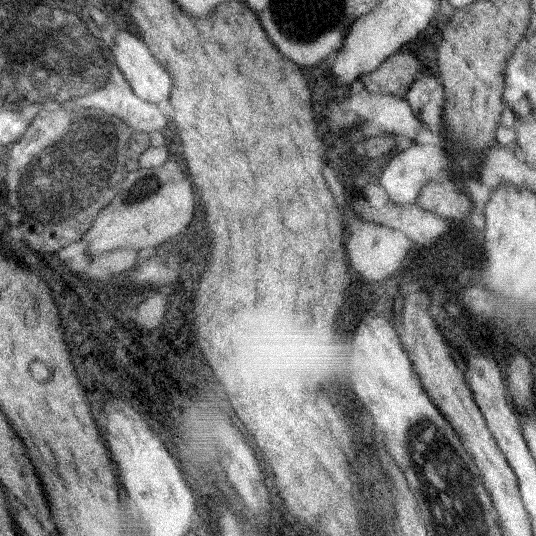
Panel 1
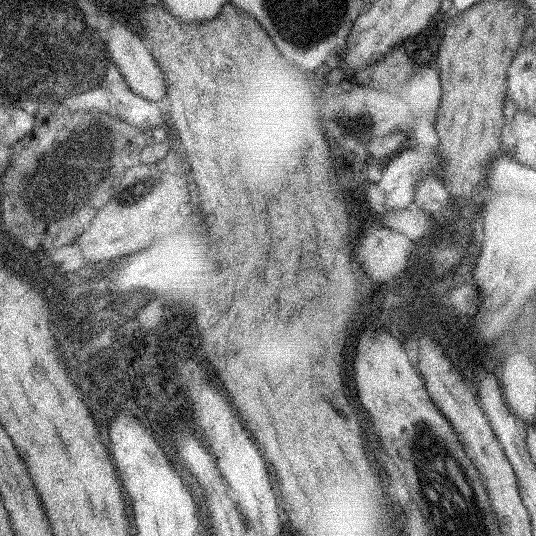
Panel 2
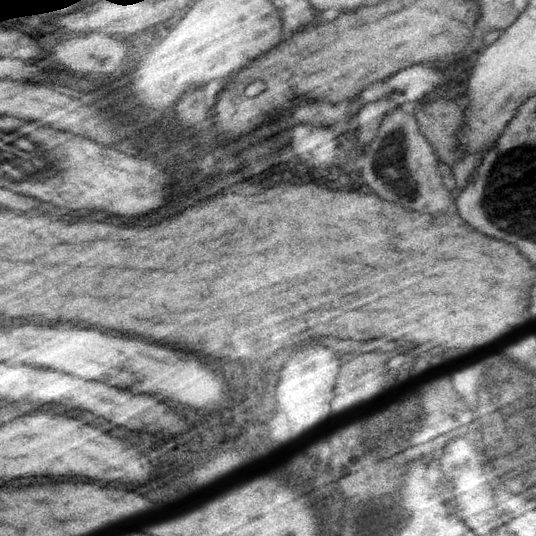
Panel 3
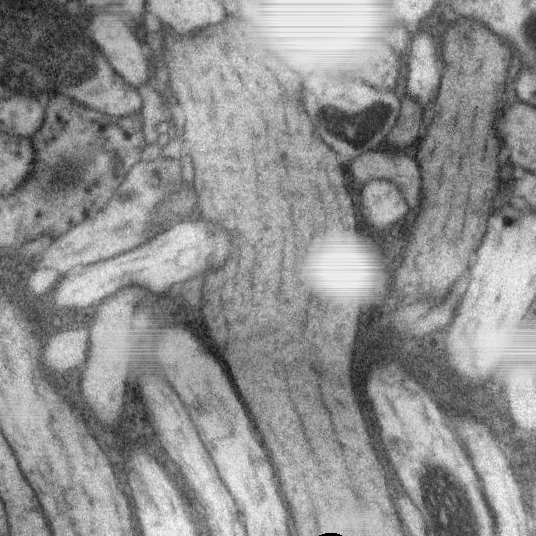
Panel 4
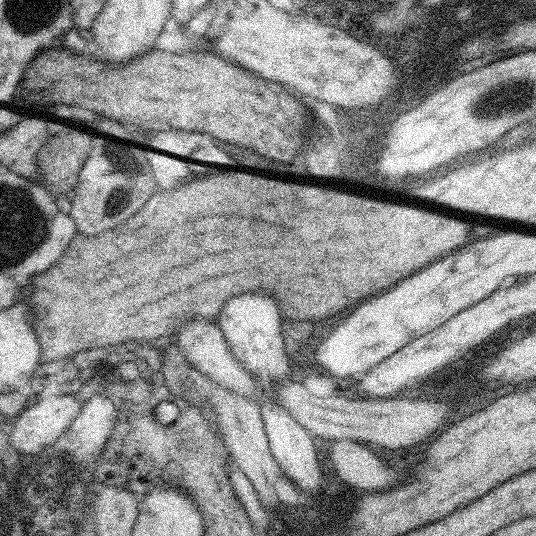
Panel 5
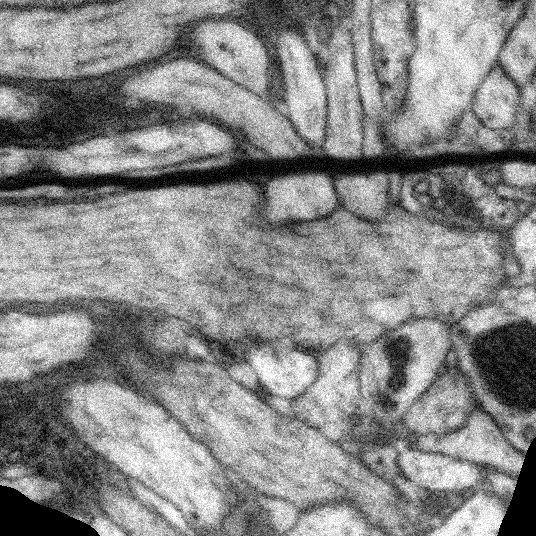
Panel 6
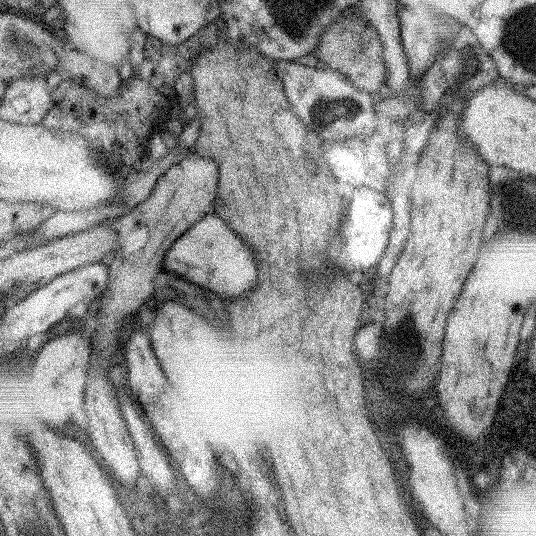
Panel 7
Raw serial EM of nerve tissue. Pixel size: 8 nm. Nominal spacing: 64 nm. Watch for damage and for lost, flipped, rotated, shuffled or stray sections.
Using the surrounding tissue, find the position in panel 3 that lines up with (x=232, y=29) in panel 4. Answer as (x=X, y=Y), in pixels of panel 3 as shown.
(x=519, y=274)

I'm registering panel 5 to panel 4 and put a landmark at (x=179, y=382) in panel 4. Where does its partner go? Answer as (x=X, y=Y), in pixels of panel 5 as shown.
(x=384, y=349)

